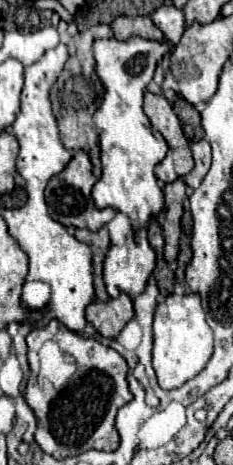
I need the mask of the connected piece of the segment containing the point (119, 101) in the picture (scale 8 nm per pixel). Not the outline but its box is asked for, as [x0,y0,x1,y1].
[92,37,170,227]

